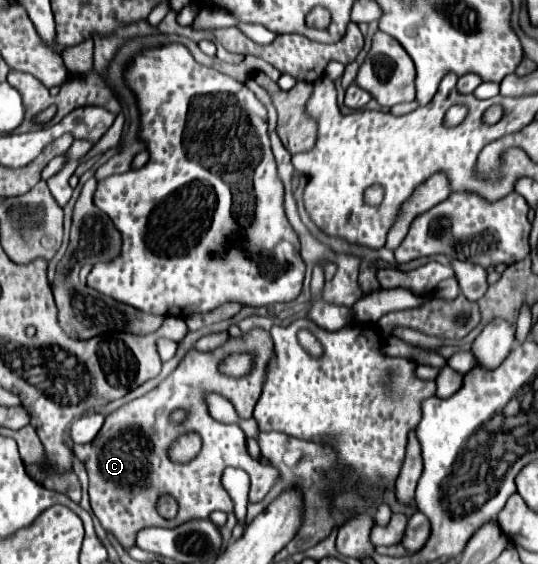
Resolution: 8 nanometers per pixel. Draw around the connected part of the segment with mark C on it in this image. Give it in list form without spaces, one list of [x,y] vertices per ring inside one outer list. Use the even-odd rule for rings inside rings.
[[[255,327],[241,337],[229,337],[225,345],[211,353],[187,351],[179,365],[147,395],[137,397],[105,417],[99,435],[87,445],[75,445],[75,455],[85,463],[89,473],[89,497],[91,509],[101,527],[115,535],[125,547],[135,545],[137,531],[145,527],[177,527],[189,519],[205,519],[213,511],[233,511],[233,501],[221,485],[221,475],[227,467],[239,467],[251,477],[249,501],[261,501],[271,485],[277,481],[277,469],[255,461],[245,447],[245,433],[239,425],[225,425],[215,421],[207,407],[205,395],[217,393],[233,403],[241,417],[251,417],[253,407],[265,385],[265,373],[273,359],[273,339],[269,331]],[[233,351],[251,351],[255,355],[253,371],[247,377],[231,379],[219,373],[217,365],[221,357]],[[183,409],[187,413],[183,423],[173,423],[171,413]],[[197,431],[203,437],[201,453],[189,463],[173,463],[167,457],[167,447],[177,435]],[[169,493],[179,503],[179,513],[173,519],[163,519],[157,509],[157,497]]]

